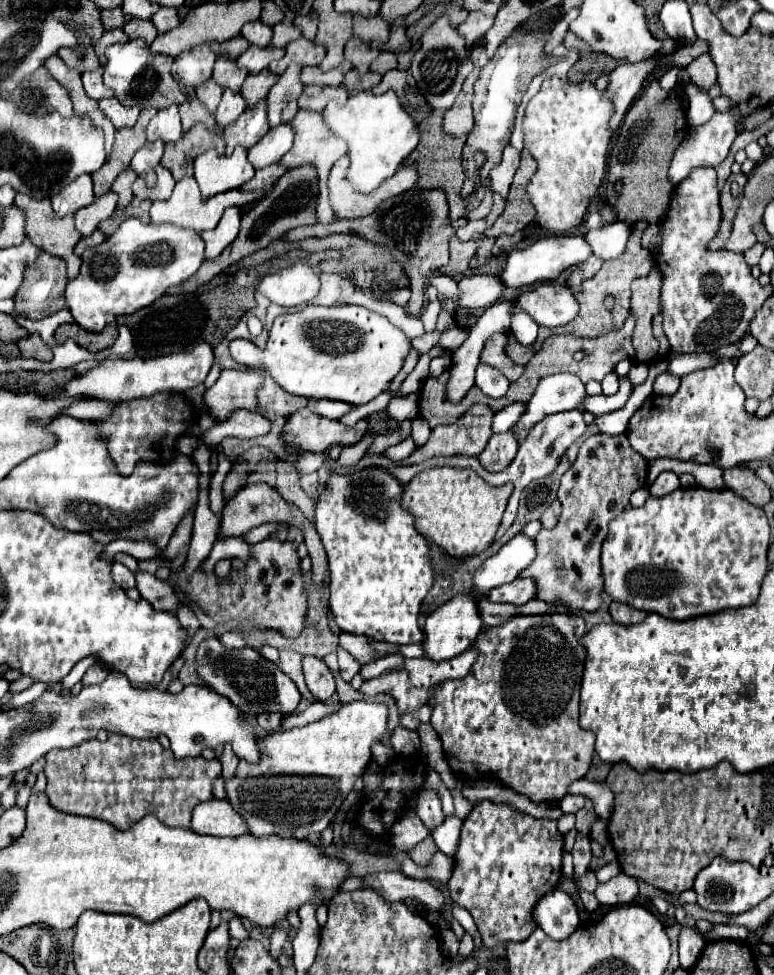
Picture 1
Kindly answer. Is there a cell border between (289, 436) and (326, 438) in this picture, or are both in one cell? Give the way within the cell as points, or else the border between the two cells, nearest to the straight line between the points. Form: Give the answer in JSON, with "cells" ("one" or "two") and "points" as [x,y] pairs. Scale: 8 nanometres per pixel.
{"cells":"one","points":[[306,438]]}

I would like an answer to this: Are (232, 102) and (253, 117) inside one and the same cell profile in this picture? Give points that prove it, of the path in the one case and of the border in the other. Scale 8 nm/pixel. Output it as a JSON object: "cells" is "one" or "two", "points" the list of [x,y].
{"cells":"two","points":[[221,131],[225,130],[225,127],[235,124],[235,121],[247,108]]}

